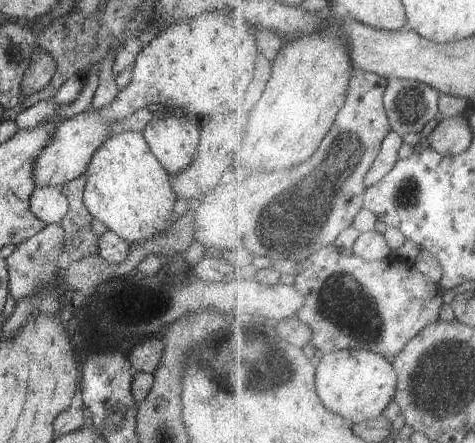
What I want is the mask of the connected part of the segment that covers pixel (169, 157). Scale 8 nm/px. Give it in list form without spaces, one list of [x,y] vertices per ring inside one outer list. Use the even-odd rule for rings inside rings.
[[[179,113],[171,118],[161,118],[157,115],[157,118],[150,121],[142,131],[152,154],[171,177],[175,177],[194,162],[195,156],[199,153],[200,126],[194,116],[189,113]]]

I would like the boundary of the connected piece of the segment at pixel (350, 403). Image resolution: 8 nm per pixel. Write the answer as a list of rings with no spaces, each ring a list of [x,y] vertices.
[[[344,349],[327,353],[317,362],[318,390],[326,406],[352,424],[366,423],[384,414],[399,389],[399,372],[386,355],[369,350]]]

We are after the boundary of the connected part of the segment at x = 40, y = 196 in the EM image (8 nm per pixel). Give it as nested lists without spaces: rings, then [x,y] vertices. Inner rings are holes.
[[[36,186],[30,195],[30,210],[45,224],[60,223],[68,212],[69,202],[59,187]]]

